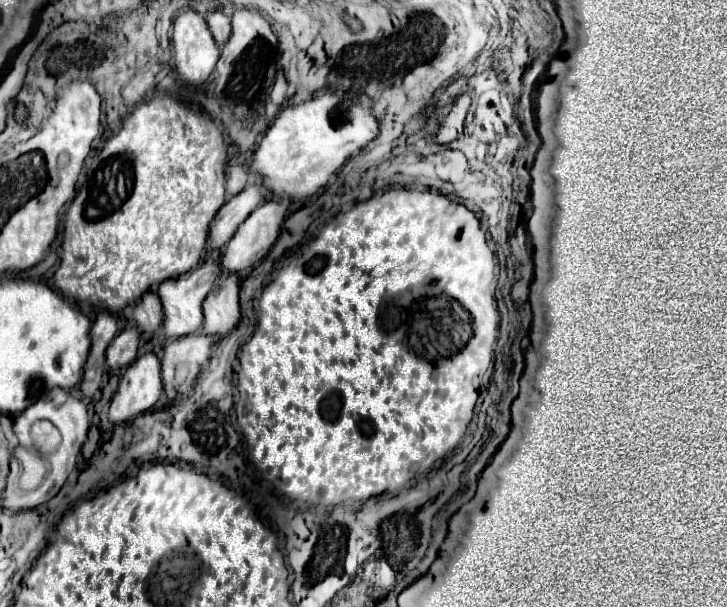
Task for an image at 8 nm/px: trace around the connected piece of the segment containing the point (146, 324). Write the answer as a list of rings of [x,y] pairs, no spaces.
[[[147,291],[135,305],[135,321],[143,333],[155,333],[163,323],[163,305],[155,291]]]

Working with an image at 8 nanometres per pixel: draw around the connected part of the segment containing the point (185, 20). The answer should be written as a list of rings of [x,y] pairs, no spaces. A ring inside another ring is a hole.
[[[185,11],[173,23],[175,69],[181,81],[199,85],[215,69],[221,47],[213,41],[203,15]]]

